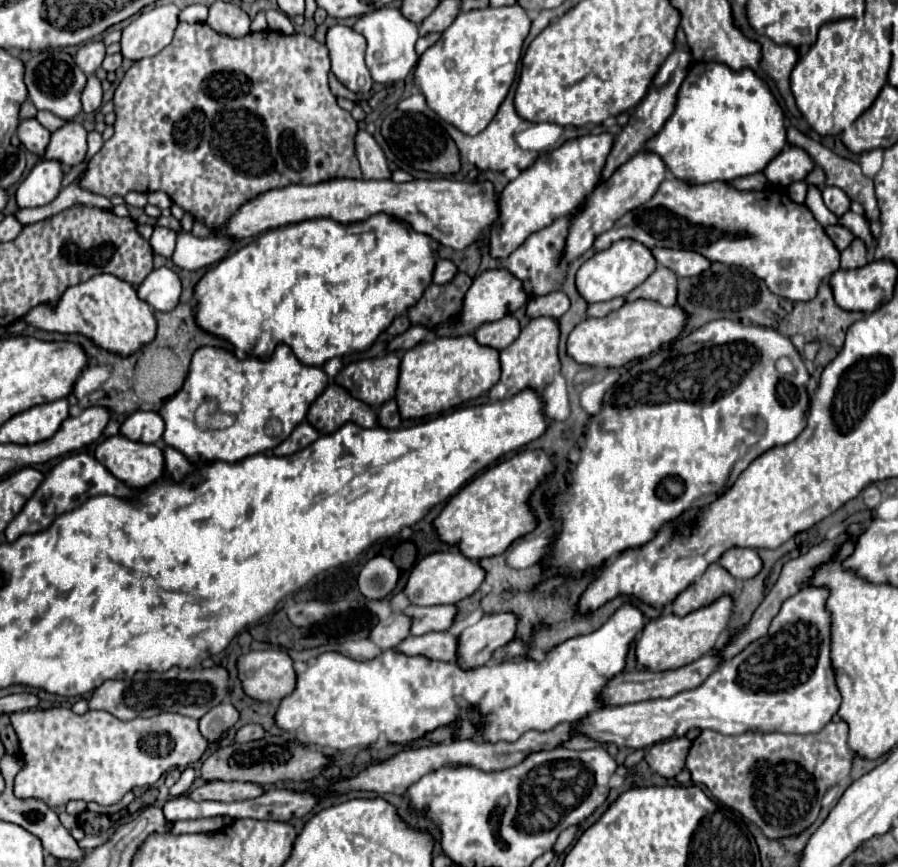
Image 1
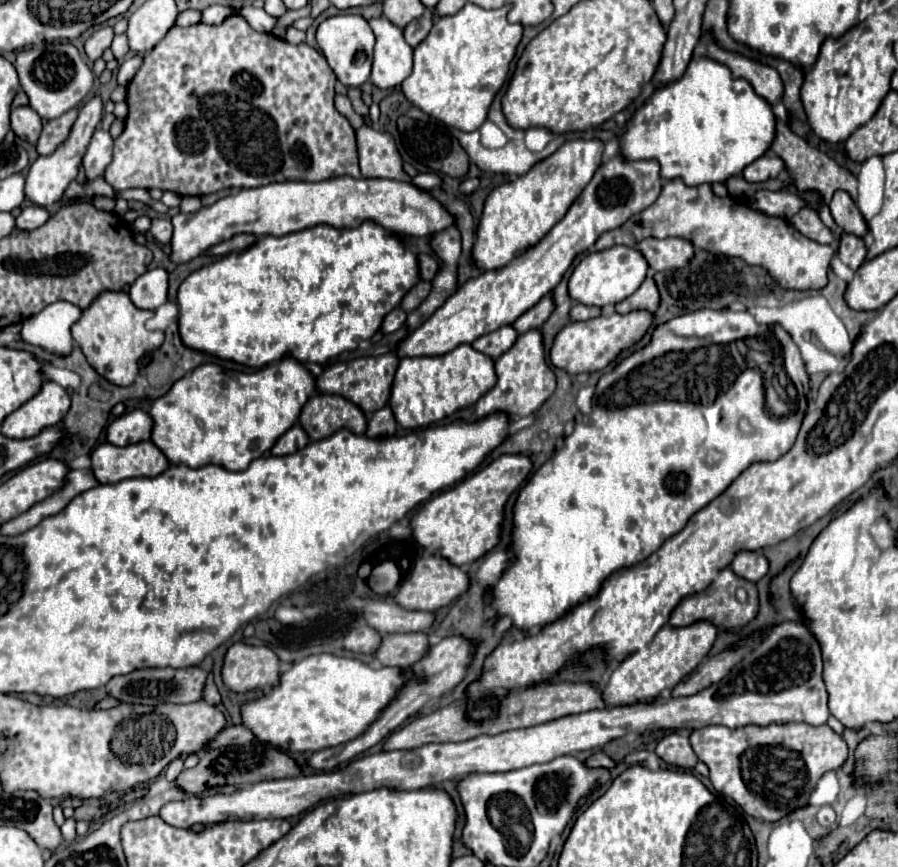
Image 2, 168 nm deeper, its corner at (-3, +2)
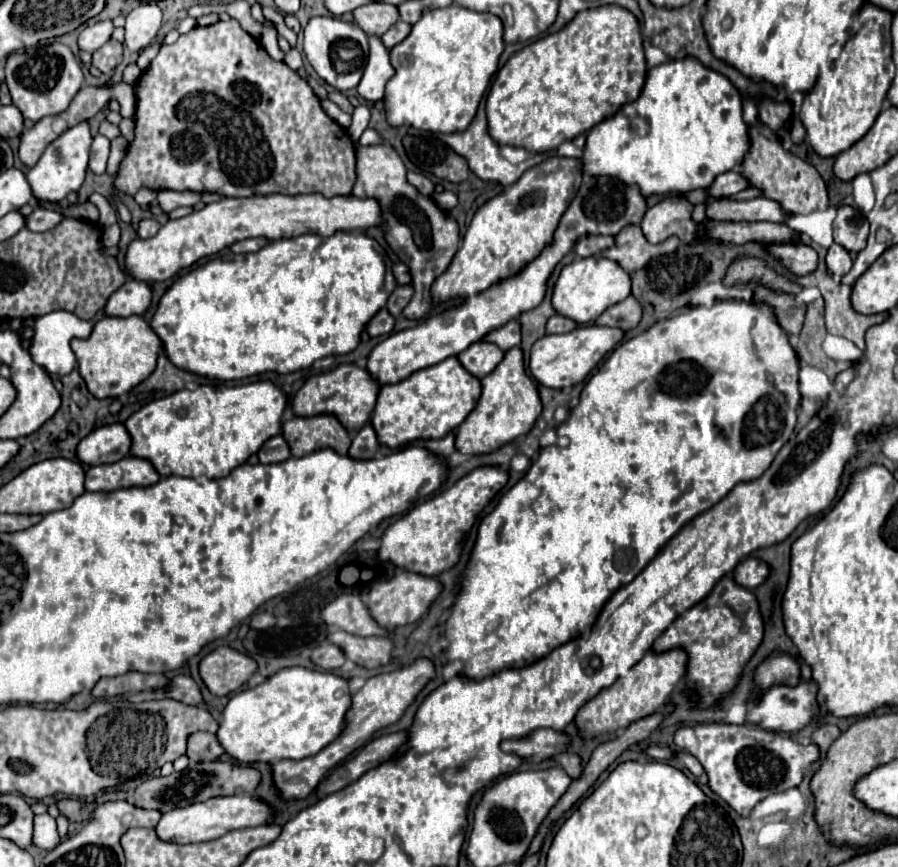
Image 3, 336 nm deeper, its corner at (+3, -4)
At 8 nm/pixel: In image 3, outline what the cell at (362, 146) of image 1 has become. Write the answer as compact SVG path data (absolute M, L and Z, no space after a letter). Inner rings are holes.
M356 144L358 160L358 180L352 188L356 198L374 198L382 212L382 230L390 250L408 266L412 274L414 296L404 308L404 316L410 320L422 318L430 306L430 286L432 282L450 266L460 240L460 230L452 214L440 208L432 198L420 194L416 186L406 180L406 166L390 144L360 146Z

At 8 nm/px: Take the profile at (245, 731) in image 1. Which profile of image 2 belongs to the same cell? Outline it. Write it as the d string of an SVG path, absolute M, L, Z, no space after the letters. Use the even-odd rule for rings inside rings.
M230 726L230 728L224 728L212 742L210 746L212 748L218 748L218 746L232 746L232 744L246 744L246 742L252 742L256 736L246 728L246 726Z

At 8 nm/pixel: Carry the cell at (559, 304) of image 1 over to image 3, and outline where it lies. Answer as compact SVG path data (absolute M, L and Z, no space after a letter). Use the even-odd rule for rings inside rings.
M518 320L506 322L504 326L488 332L482 340L500 346L500 350L506 352L506 350L510 350L510 348L514 348L514 346L520 344L520 340L522 340L522 336L520 336L520 324L518 324Z

